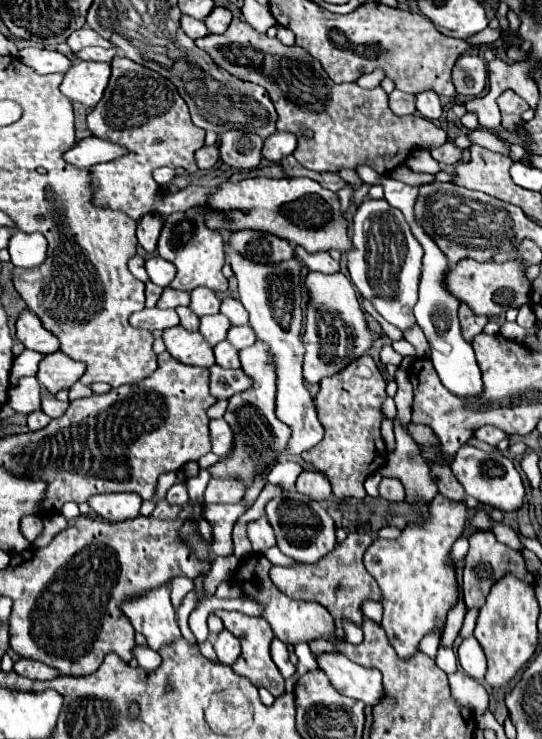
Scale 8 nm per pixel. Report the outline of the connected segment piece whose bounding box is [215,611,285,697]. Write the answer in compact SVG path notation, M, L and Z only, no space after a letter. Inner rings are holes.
M215 611L215 615L223 621L225 629L231 631L231 633L241 641L241 655L239 655L239 659L231 665L231 669L233 669L237 675L247 677L253 685L265 687L273 697L281 697L281 695L285 693L285 679L283 679L281 673L277 671L275 663L271 661L271 655L269 655L271 641L275 639L275 635L273 635L273 631L271 631L271 625L269 625L265 619L247 617L247 615L237 613L237 611Z

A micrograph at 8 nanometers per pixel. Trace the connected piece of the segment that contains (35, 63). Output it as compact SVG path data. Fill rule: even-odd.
M29 47L29 49L21 49L17 59L21 63L25 63L27 67L31 67L33 71L37 71L39 75L47 75L47 73L65 73L67 67L71 65L71 61L67 57L57 57L55 51L43 49L43 47Z

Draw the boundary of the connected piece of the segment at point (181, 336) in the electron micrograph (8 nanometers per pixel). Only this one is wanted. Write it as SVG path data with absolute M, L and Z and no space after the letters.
M181 325L165 329L163 339L167 345L167 351L173 359L185 363L185 365L197 365L197 367L211 367L215 363L213 347L203 339L199 331L187 331Z

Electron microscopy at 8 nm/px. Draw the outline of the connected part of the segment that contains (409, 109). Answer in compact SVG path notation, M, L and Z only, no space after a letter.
M395 89L391 95L389 95L389 107L393 113L397 115L409 115L409 113L415 113L415 97L409 95L409 93L403 93L399 89Z

